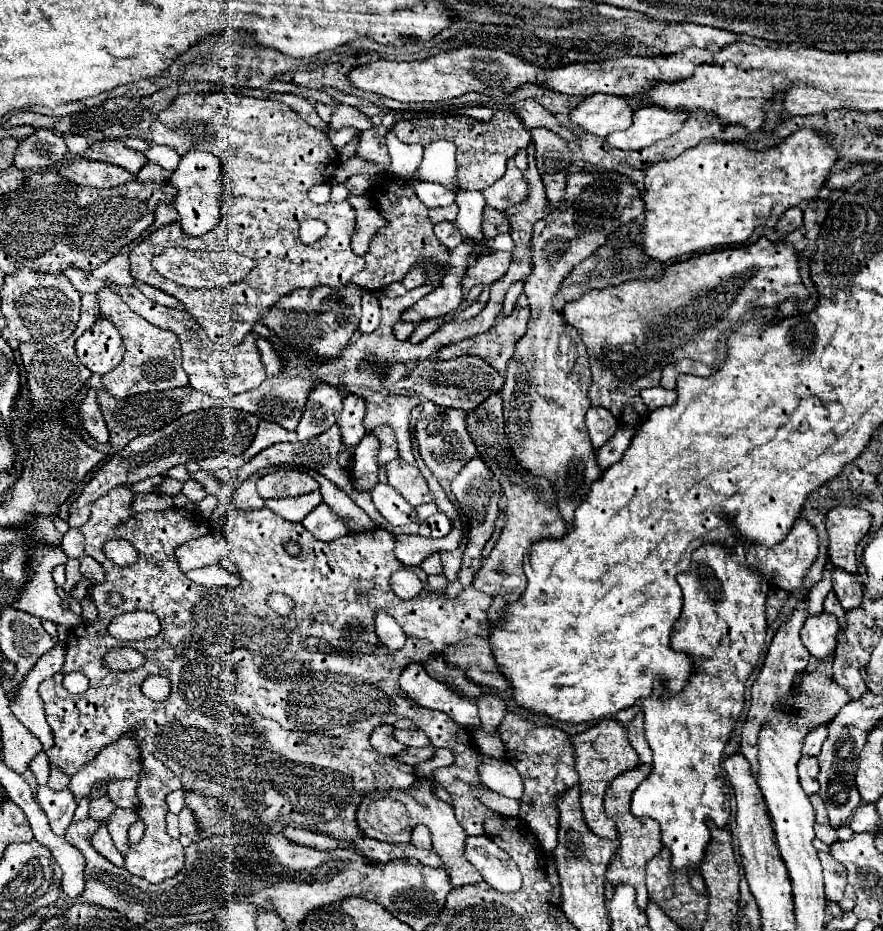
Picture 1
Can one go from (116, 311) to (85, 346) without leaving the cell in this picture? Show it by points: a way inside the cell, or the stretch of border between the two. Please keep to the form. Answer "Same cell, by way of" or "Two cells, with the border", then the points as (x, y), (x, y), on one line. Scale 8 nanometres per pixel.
Two cells, with the border (101, 314), (104, 314), (116, 326), (125, 345), (125, 353), (120, 364), (115, 369), (102, 375)

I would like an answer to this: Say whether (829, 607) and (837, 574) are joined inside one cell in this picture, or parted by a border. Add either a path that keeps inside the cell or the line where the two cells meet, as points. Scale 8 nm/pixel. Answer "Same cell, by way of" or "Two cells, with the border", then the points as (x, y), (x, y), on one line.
Two cells, with the border (833, 591), (836, 594), (836, 597), (838, 598), (840, 605), (842, 605), (842, 607), (847, 612)

